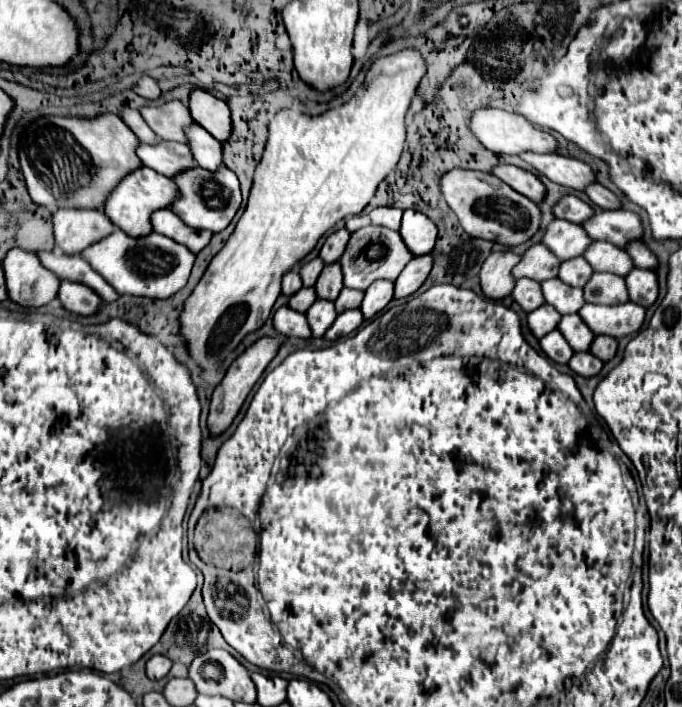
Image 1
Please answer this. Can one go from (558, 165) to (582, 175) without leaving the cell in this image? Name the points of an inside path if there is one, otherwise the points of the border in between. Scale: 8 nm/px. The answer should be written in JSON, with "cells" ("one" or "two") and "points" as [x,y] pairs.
{"cells":"one","points":[[571,178]]}

